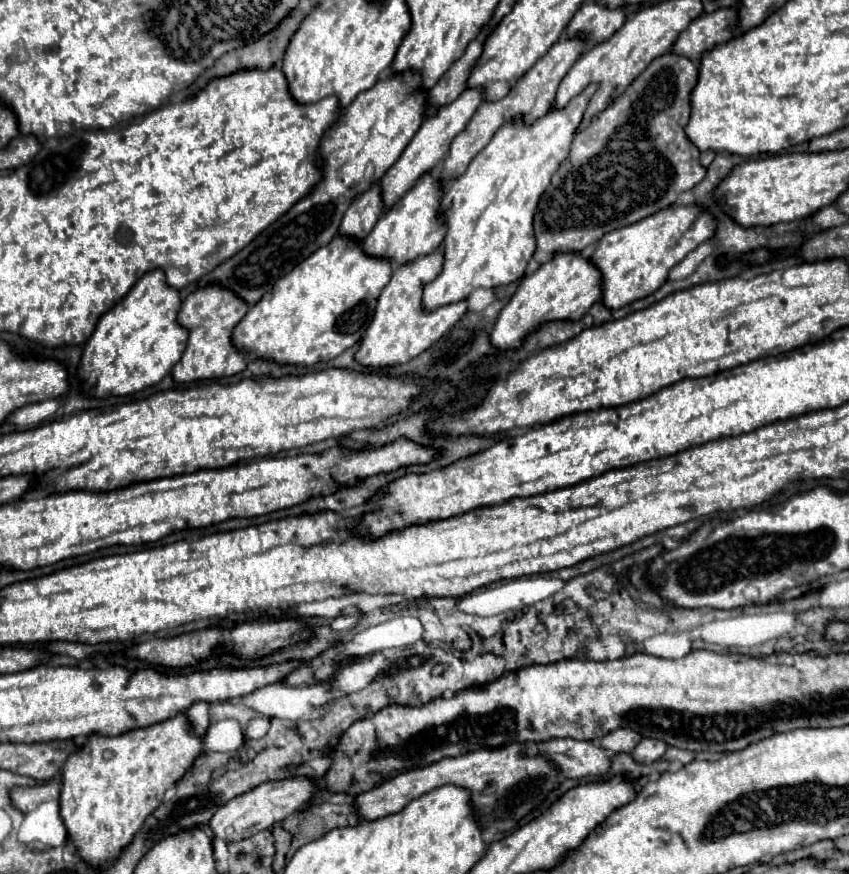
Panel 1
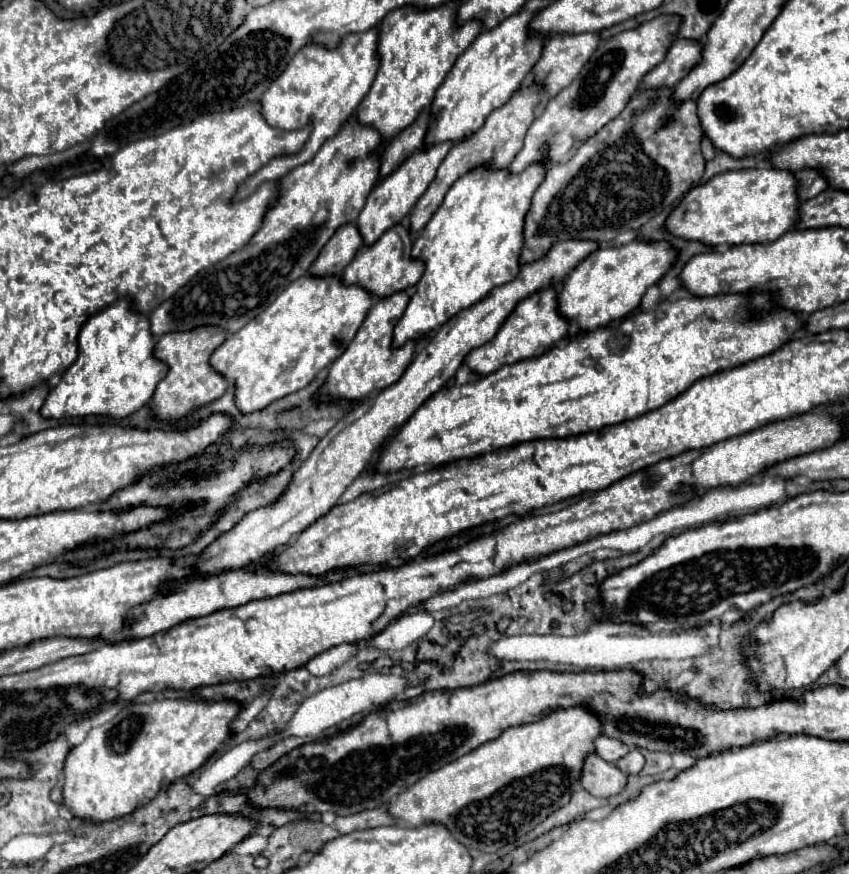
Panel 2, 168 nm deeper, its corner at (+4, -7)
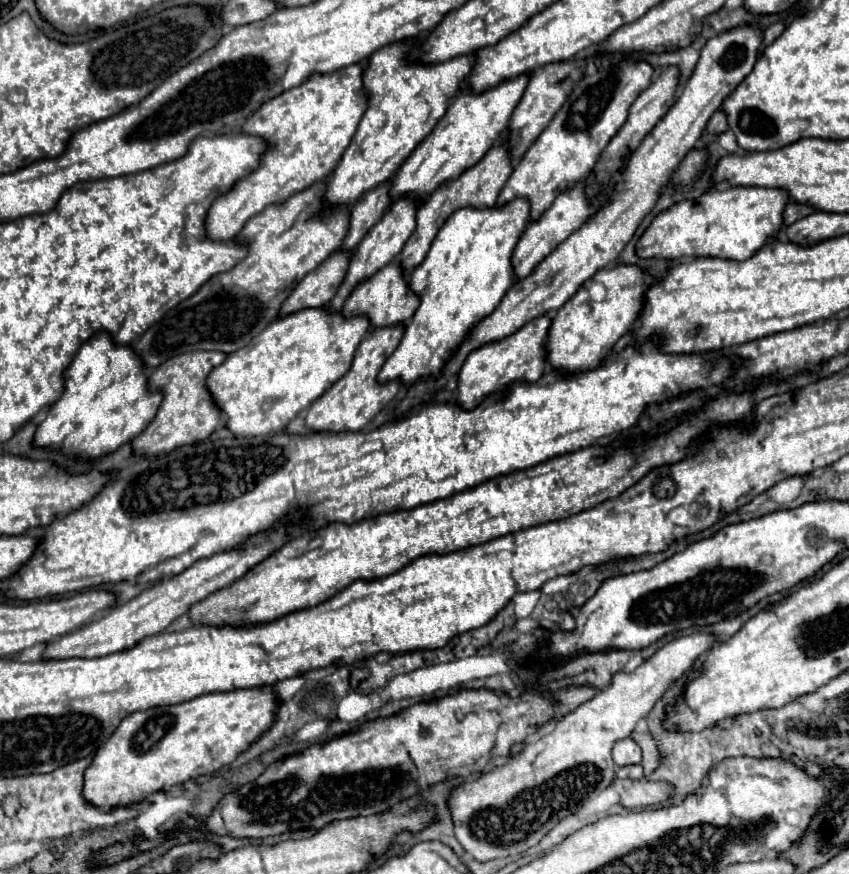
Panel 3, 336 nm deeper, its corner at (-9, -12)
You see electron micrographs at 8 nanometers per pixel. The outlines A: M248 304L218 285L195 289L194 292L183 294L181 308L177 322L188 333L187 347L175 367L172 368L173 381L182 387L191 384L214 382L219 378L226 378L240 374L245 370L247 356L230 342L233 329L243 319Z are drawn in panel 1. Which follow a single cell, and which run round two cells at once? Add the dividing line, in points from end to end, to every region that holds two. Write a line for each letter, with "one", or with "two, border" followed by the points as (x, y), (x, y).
A: one

